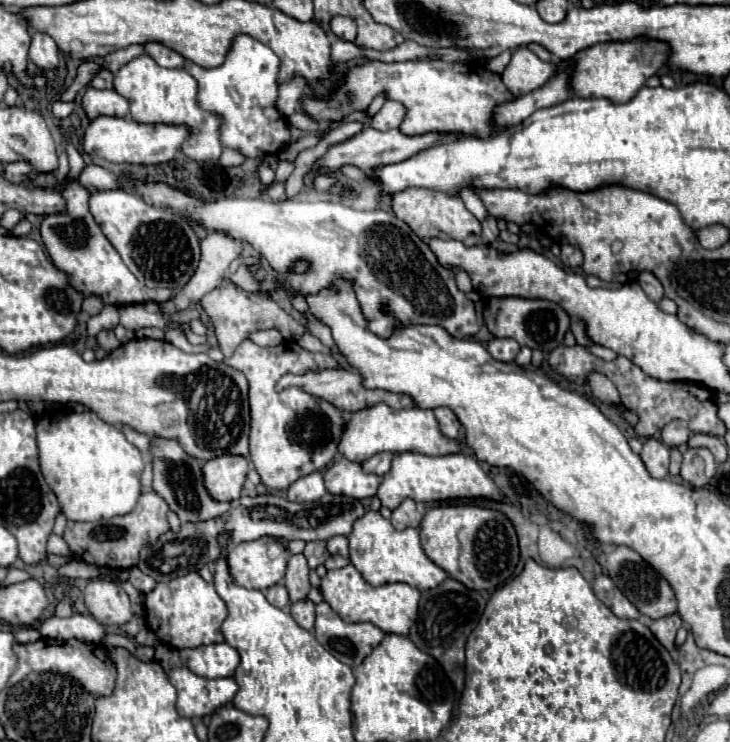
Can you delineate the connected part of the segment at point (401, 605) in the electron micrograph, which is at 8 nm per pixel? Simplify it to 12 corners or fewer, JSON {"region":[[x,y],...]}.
{"region":[[354,565],[322,577],[324,601],[348,623],[408,635],[420,591],[372,587]]}

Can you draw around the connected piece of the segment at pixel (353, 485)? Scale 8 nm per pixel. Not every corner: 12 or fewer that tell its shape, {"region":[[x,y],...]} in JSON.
{"region":[[338,455],[324,471],[332,495],[368,499],[380,477]]}

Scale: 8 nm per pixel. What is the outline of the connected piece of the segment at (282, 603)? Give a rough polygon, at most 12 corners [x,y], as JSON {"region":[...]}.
{"region":[[282,583],[264,591],[266,599],[284,609],[288,607],[288,591]]}

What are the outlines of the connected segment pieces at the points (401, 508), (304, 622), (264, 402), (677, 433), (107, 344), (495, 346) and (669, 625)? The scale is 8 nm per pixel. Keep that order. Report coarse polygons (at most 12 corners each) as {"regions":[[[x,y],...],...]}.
{"regions":[[[404,499],[392,511],[396,529],[418,527],[422,515],[412,499]],[[302,599],[290,605],[292,619],[304,627],[314,627],[314,603]],[[246,339],[224,363],[250,385],[250,459],[270,489],[322,471],[344,413],[284,373],[338,367],[296,341]],[[674,419],[660,431],[668,447],[688,443],[692,431],[682,419]],[[100,331],[98,345],[106,353],[120,347],[114,331]],[[488,341],[488,353],[498,361],[514,361],[518,341]],[[678,613],[650,623],[656,639],[674,649],[674,637],[682,619]]]}

